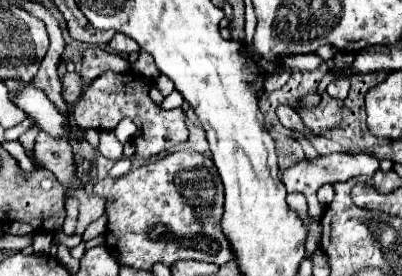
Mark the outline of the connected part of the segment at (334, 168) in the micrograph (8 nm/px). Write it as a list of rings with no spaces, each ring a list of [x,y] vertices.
[[[326,154],[326,156],[316,156],[316,158],[304,158],[300,162],[296,162],[294,166],[290,166],[288,170],[282,172],[282,182],[286,186],[288,192],[302,192],[306,196],[308,204],[308,214],[311,218],[320,220],[324,213],[324,207],[317,203],[316,192],[320,186],[324,184],[334,184],[334,182],[346,182],[354,176],[372,176],[378,170],[378,158],[370,156],[370,154]]]

